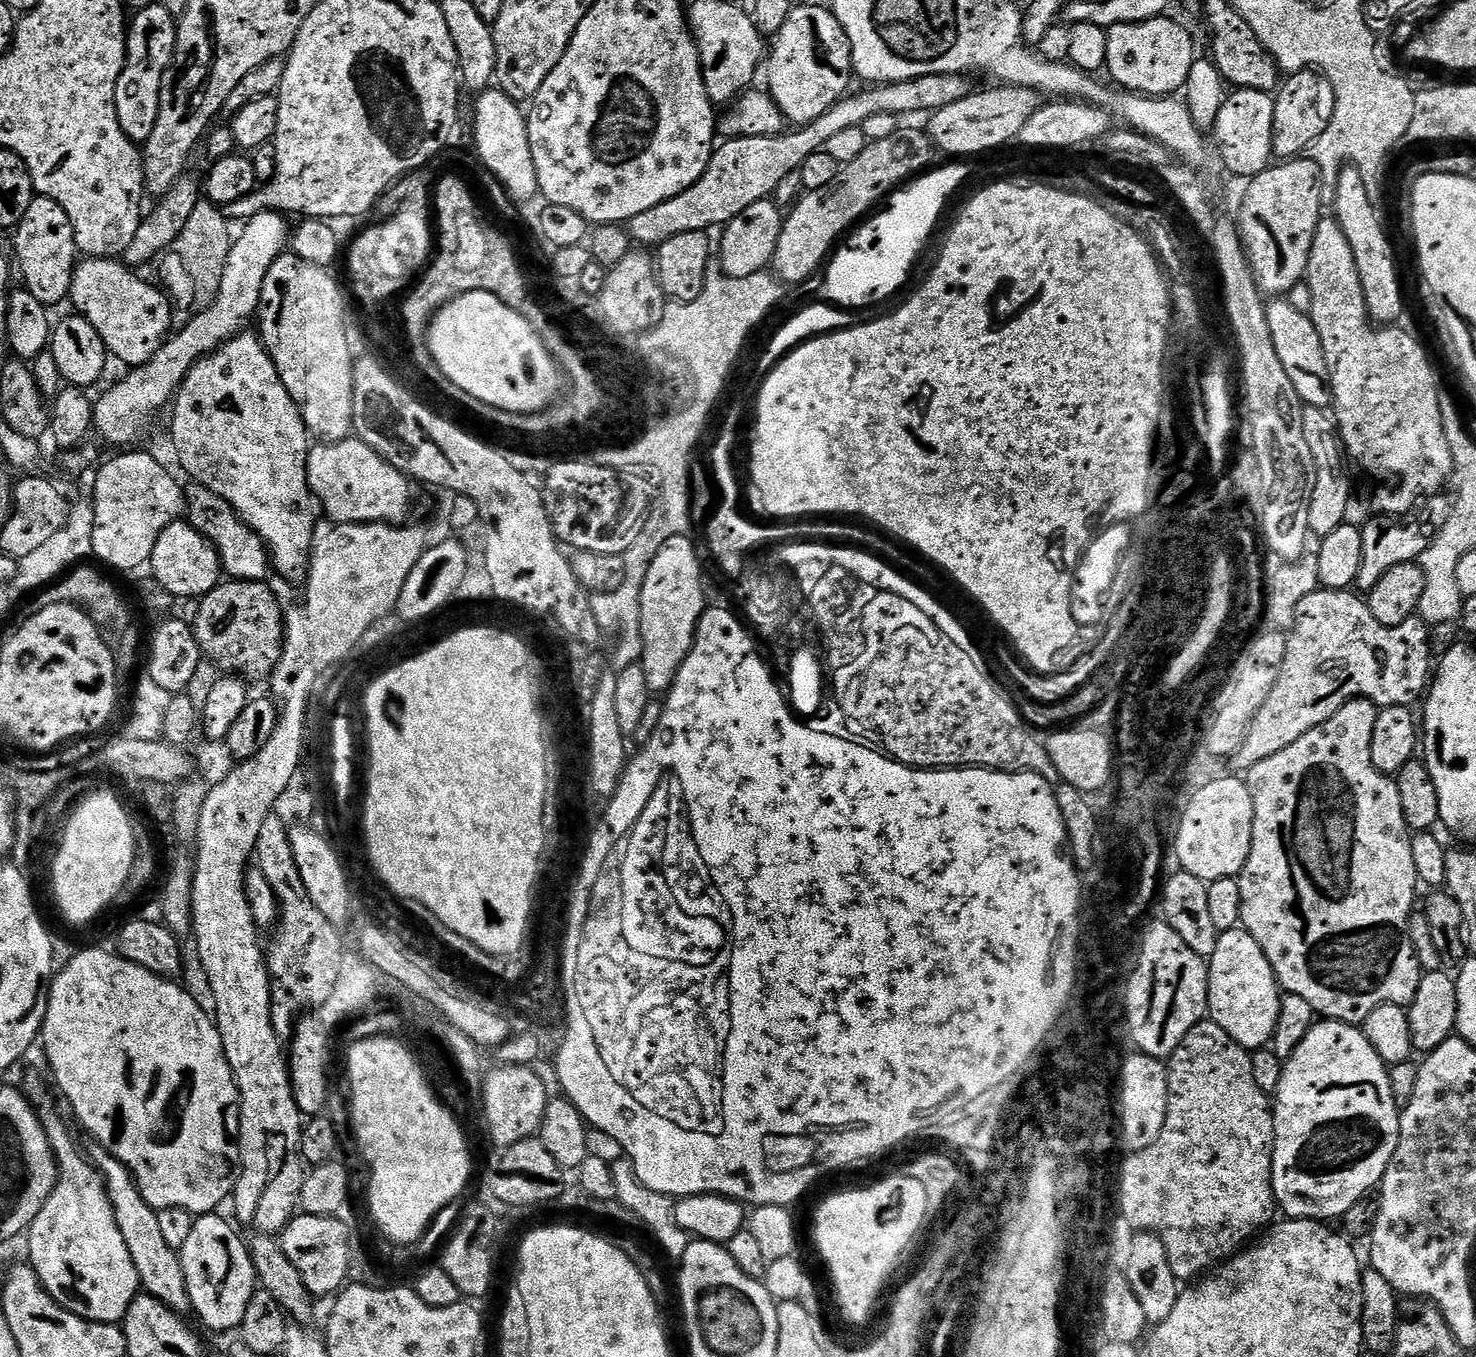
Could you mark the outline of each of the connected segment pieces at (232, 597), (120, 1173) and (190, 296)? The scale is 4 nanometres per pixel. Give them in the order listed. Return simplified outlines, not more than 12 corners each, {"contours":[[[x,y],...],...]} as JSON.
{"contours":[[[258,580],[199,601],[201,653],[221,673],[271,677],[284,617]],[[96,1146],[118,1230],[141,1289],[173,1312],[190,1305],[180,1254],[132,1171]],[[207,198],[159,283],[180,331],[220,293],[234,232]]]}

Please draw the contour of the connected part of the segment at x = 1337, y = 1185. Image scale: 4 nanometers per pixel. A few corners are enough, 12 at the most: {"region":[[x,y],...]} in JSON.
{"region":[[1321,1019],[1274,1094],[1279,1211],[1332,1222],[1400,1137],[1389,1069]]}

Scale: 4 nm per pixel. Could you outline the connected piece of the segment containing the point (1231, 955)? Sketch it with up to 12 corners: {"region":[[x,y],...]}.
{"region":[[1242,926],[1207,961],[1208,1016],[1269,1047],[1282,989]]}

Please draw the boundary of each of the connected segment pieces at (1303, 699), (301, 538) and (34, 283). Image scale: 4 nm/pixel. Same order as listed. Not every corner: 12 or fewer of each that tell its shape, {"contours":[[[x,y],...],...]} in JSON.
{"contours":[[[1355,591],[1298,602],[1278,682],[1230,757],[1247,774],[1346,701],[1415,705],[1419,615]],[[245,330],[180,383],[185,477],[305,579],[310,433]],[[36,195],[14,229],[23,287],[67,301],[78,263],[74,226]]]}

